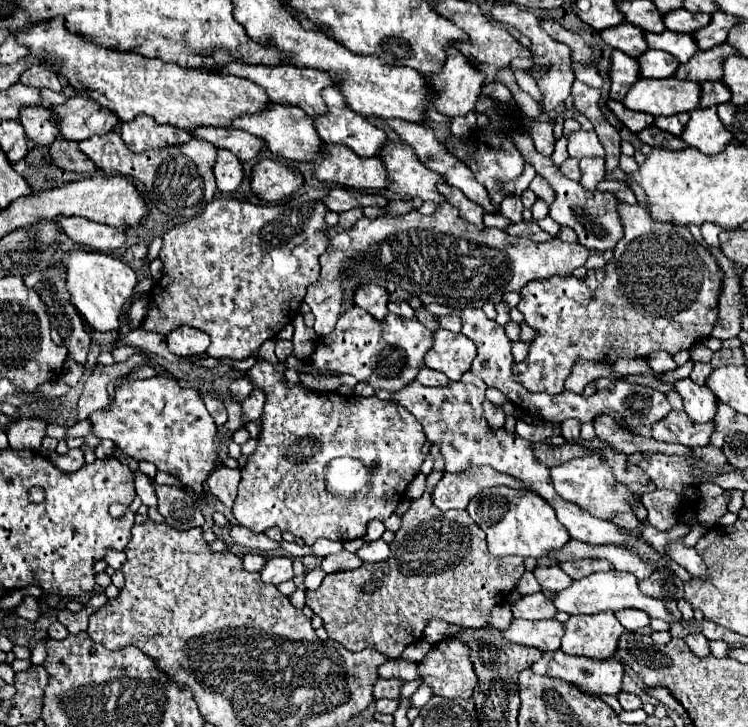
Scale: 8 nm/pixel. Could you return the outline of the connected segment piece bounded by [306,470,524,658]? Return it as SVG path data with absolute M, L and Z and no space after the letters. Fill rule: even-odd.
M430 472L426 476L426 492L410 500L408 512L402 516L402 526L390 542L390 556L384 562L362 564L354 570L342 570L328 574L320 588L306 592L306 604L324 620L328 636L352 652L364 648L378 650L390 658L398 658L408 644L422 640L422 630L430 618L442 618L448 624L458 624L462 628L482 628L488 626L490 610L496 604L504 604L510 592L516 588L524 574L522 558L496 558L488 552L484 532L464 510L436 510L432 506L432 488L442 478L442 472Z

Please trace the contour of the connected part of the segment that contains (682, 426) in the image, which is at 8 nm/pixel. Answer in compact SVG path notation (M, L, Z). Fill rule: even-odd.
M672 410L660 422L652 426L652 438L660 442L678 442L690 448L706 446L710 442L710 434L714 432L714 422L696 424L688 418L686 412Z

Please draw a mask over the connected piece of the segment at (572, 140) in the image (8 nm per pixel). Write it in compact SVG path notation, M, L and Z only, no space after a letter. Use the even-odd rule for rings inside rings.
M576 130L576 132L570 132L570 136L568 136L568 154L578 160L586 158L586 156L602 156L604 158L604 148L594 130L590 130L590 132Z

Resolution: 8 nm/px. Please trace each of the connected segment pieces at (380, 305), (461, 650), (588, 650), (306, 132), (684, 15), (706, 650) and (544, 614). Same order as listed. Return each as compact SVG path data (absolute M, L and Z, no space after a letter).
M374 284L362 286L356 292L354 302L356 302L356 306L364 308L368 314L372 314L378 320L386 318L386 314L388 314L388 292L382 286L374 286Z
M450 636L438 644L432 646L432 652L424 656L424 662L418 664L418 676L424 684L428 684L434 692L434 696L444 698L472 698L474 688L478 684L478 678L474 674L474 666L470 660L470 650L464 642L460 642L458 636Z
M612 610L594 616L570 616L564 624L562 650L566 654L580 654L590 658L610 658L616 652L618 638L624 626L616 620Z
M272 102L272 106L268 106L268 110L264 110L264 114L242 114L240 118L236 118L232 122L232 126L262 138L272 154L288 158L288 160L312 162L318 158L318 154L322 150L322 140L320 140L318 132L314 130L312 118L296 106L280 106L280 104Z
M684 8L664 14L664 26L668 30L674 30L674 32L692 34L692 32L696 32L696 30L708 26L708 24L710 24L710 16L708 14L692 14L692 12L684 10Z
M692 632L684 638L684 642L690 646L690 650L698 658L708 658L710 656L710 640L702 632Z
M530 594L530 596L522 596L520 600L516 600L512 606L512 614L514 618L526 618L526 620L542 620L542 618L552 618L556 614L554 604L542 594Z

